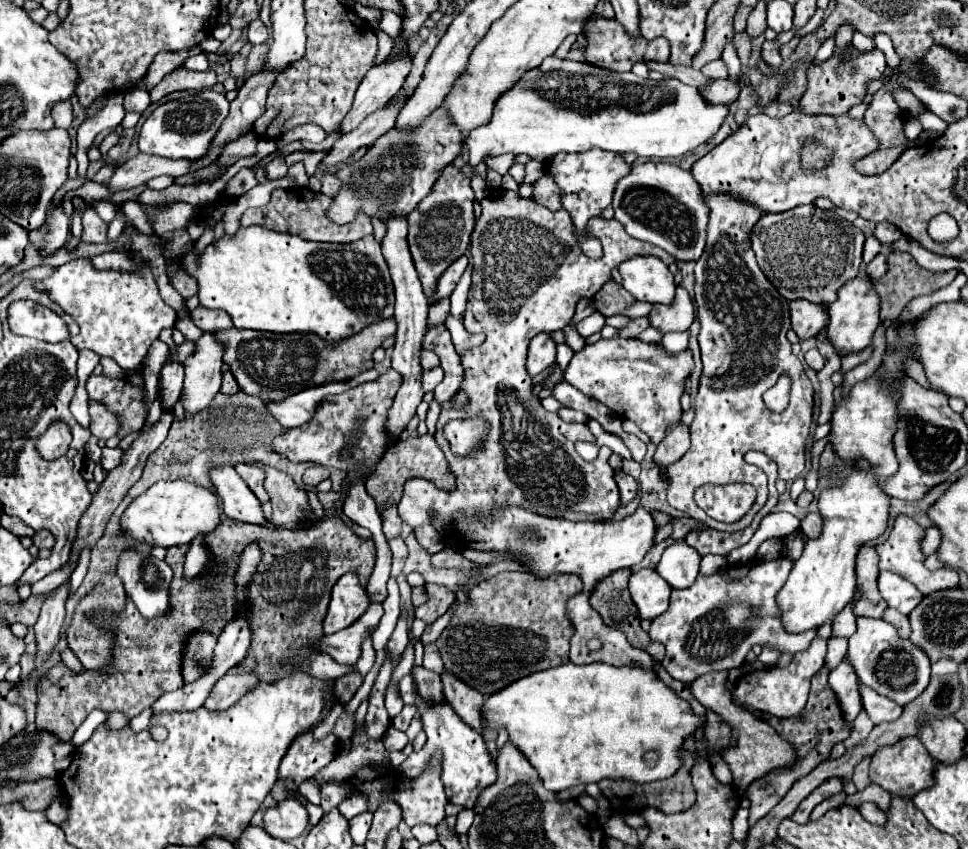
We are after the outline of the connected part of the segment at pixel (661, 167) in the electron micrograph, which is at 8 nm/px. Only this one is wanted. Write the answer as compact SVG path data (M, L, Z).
M643 162L617 182L613 194L615 220L619 220L629 236L661 246L675 260L697 260L705 248L705 228L709 220L707 204L699 196L699 184L695 178L669 162Z

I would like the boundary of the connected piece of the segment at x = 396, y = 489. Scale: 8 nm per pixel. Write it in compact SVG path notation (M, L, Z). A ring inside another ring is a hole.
M425 434L425 436L411 436L407 440L397 440L391 448L387 448L379 468L365 482L367 494L375 500L379 514L385 510L385 500L391 502L391 504L399 504L401 494L403 494L403 482L411 476L425 478L425 480L431 481L443 490L455 490L455 476L449 472L445 454L443 454L443 450L439 448L439 444L435 442L433 436Z

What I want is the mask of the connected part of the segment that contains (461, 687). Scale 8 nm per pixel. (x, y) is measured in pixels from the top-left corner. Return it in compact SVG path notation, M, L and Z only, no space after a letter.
M441 672L441 684L443 684L443 696L447 702L455 708L455 712L477 732L483 730L483 722L479 716L479 708L483 704L483 694L479 694L475 688L469 688L463 684L461 678L453 676L451 672Z

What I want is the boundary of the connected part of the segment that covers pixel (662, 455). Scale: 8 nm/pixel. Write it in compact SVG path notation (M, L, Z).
M679 424L675 428L667 430L667 436L659 442L653 460L657 462L657 466L665 468L667 464L673 464L675 460L679 460L689 448L689 428Z

